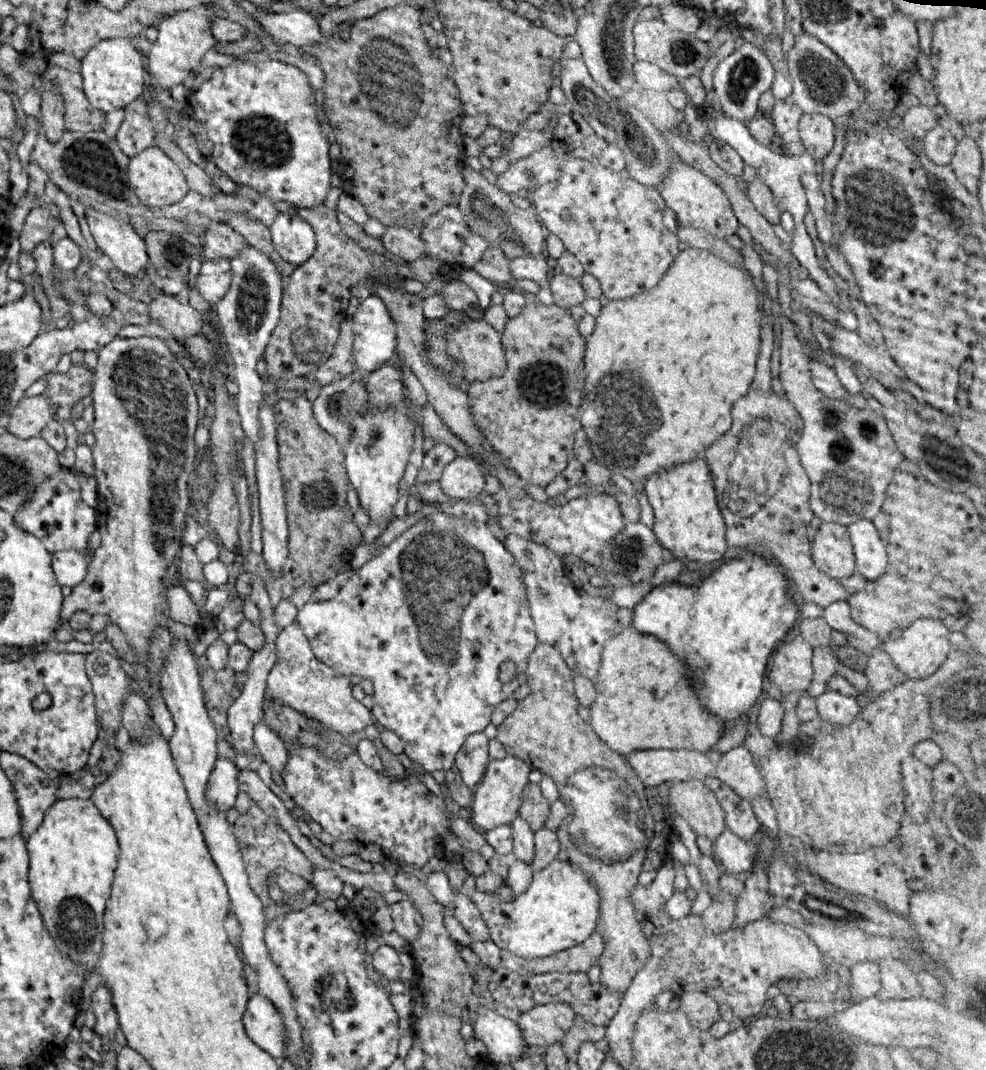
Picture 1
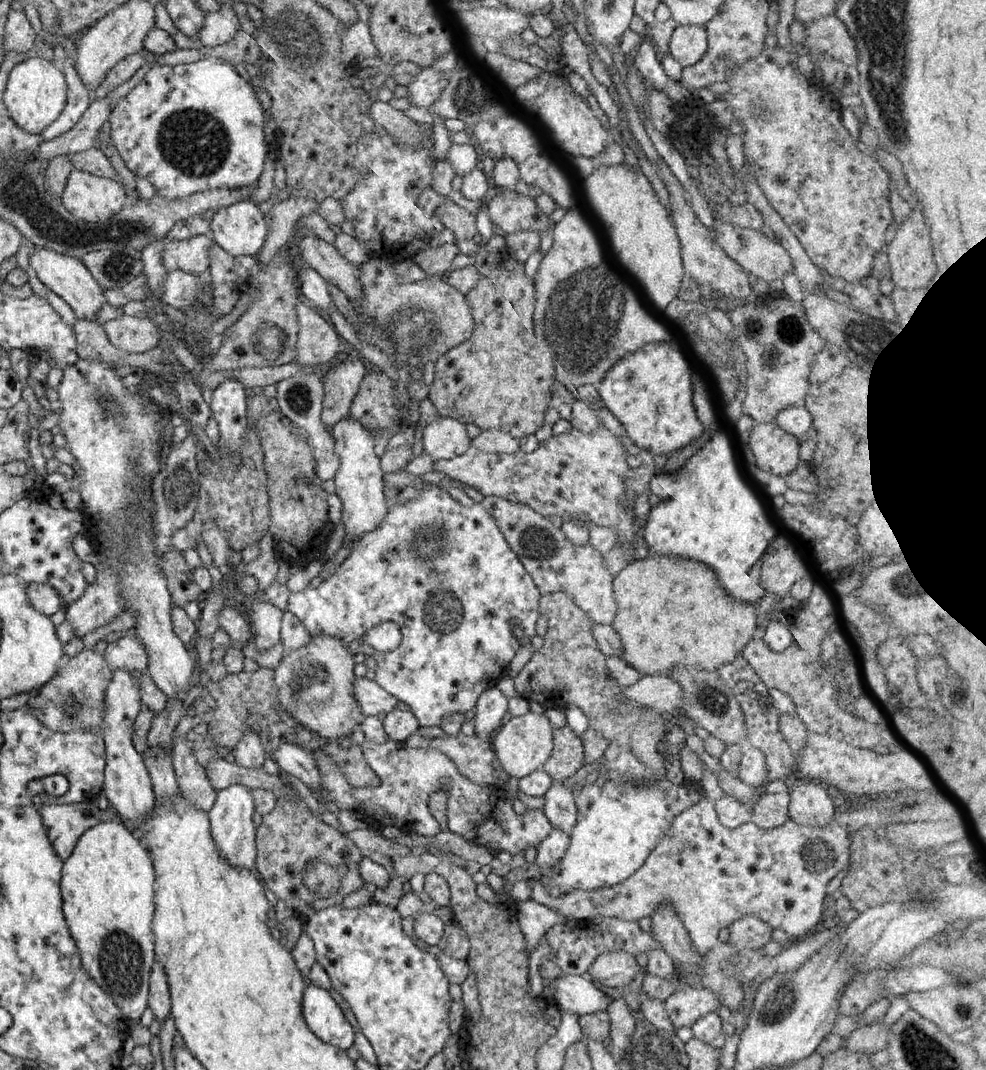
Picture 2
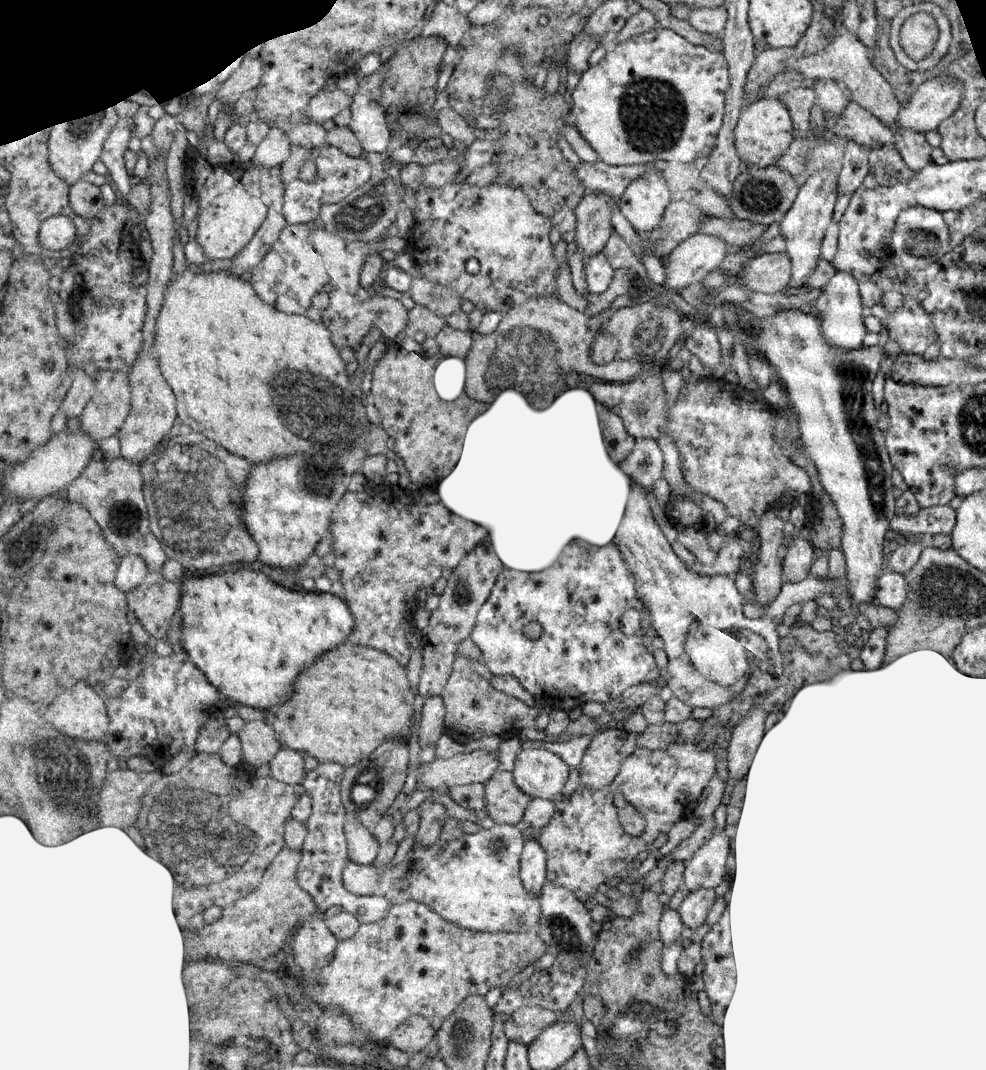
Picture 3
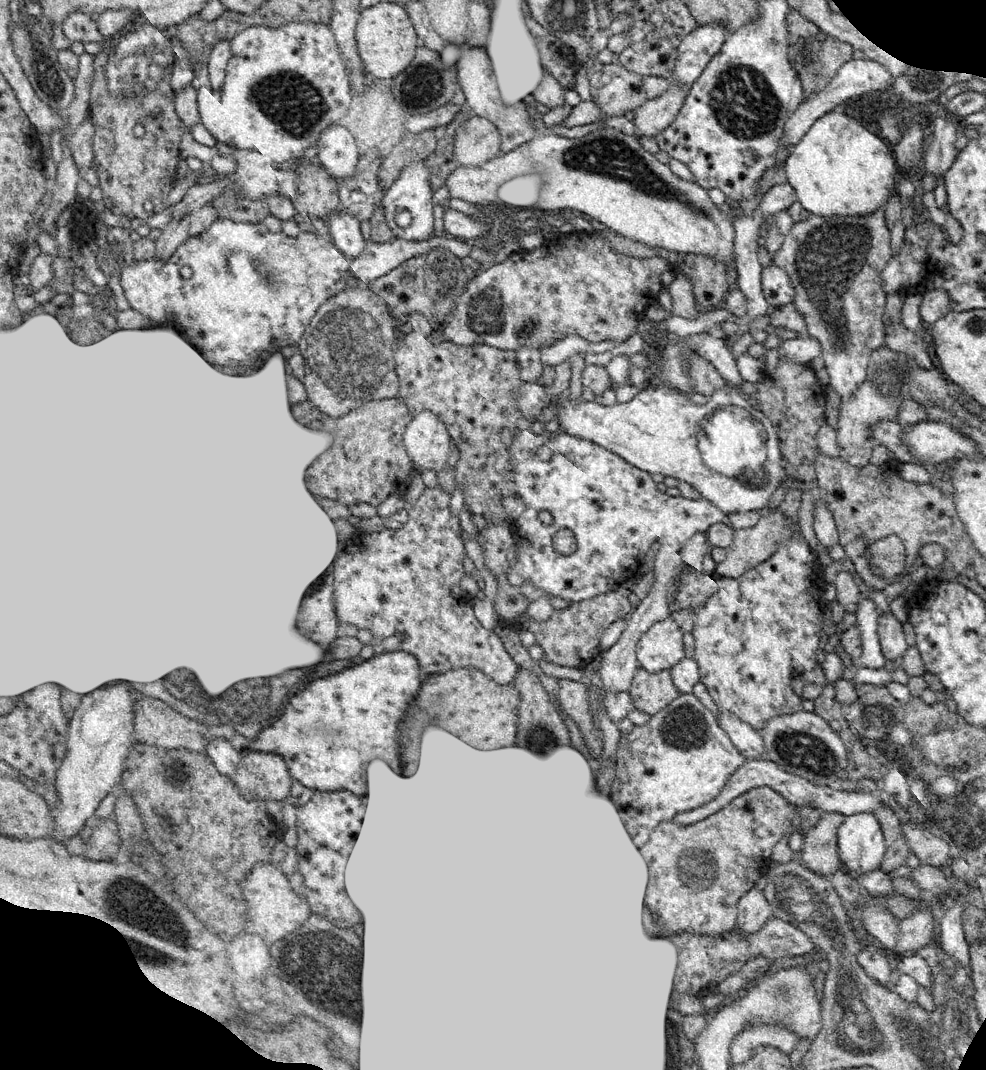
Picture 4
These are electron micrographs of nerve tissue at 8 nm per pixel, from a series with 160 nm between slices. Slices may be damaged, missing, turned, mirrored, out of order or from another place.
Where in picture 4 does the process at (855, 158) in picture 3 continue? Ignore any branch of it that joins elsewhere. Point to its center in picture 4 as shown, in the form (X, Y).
(478, 33)

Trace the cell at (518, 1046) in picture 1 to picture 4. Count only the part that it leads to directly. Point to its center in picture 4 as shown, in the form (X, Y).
(861, 848)

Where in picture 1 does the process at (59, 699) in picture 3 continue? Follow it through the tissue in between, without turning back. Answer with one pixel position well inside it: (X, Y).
(924, 646)

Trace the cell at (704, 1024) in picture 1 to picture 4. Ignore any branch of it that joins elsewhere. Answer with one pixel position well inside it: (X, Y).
(755, 912)

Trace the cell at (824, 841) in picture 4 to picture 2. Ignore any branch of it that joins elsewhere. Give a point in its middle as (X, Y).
(616, 969)

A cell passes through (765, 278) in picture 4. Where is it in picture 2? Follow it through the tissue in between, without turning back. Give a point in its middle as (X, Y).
(127, 786)

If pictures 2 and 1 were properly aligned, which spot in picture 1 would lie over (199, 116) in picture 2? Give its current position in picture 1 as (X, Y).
(277, 120)

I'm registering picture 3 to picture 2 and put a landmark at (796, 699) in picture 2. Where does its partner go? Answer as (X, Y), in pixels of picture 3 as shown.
(279, 830)

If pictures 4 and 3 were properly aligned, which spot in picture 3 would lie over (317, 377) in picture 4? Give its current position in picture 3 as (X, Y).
(483, 361)

